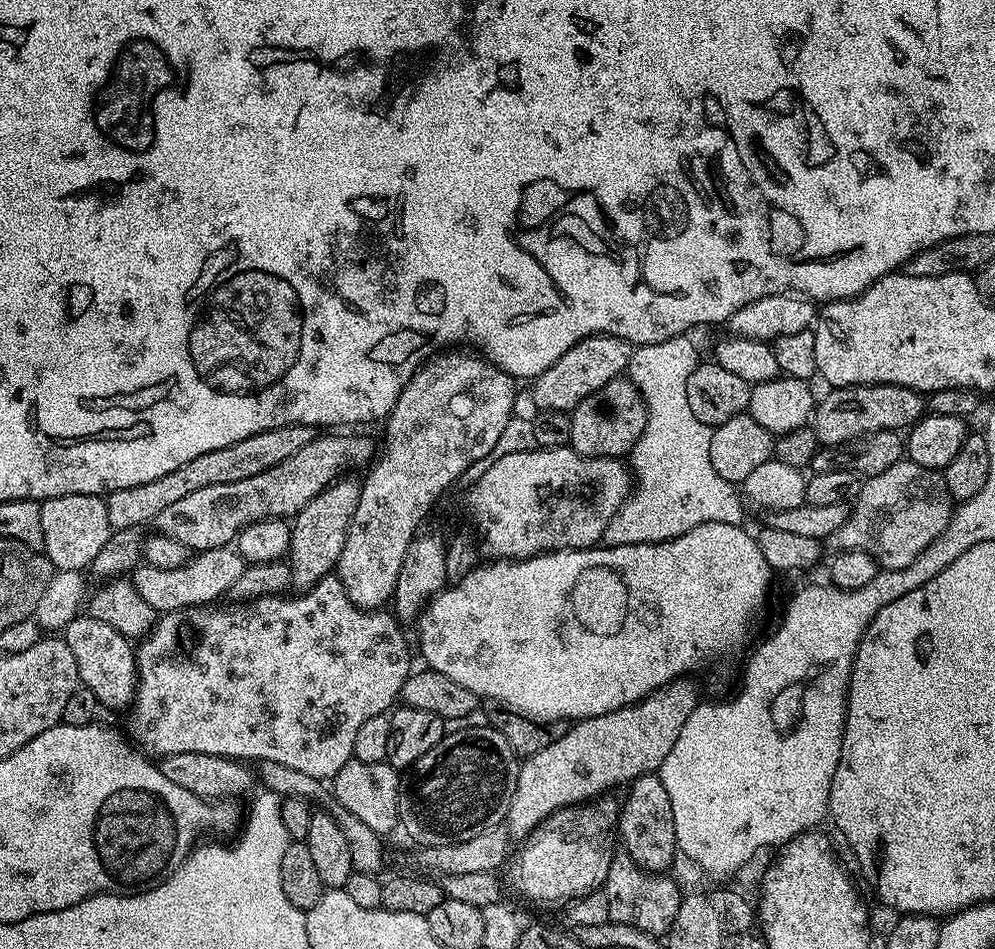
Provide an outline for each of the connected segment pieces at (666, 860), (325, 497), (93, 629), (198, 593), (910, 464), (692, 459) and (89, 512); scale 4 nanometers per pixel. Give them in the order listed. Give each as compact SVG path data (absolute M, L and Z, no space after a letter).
M659 775L639 776L631 781L628 797L622 800L618 836L623 851L634 858L634 862L647 872L664 874L669 871L672 859L677 859L676 835L674 834L674 810L670 810L670 794L662 786Z
M344 474L322 494L316 495L293 519L288 561L291 564L291 587L298 592L312 588L322 577L335 571L346 546L350 522L360 501L359 479Z
M81 614L67 624L64 639L75 656L81 685L88 688L103 707L125 709L136 692L136 652L131 641L106 622L87 614Z
M235 547L211 548L193 555L182 566L174 570L158 570L154 566L141 563L131 573L132 584L146 598L146 602L157 614L177 612L183 608L202 608L217 603L219 596L227 597L231 593L234 582L242 578L246 561Z
M913 460L898 461L890 470L882 470L882 474L867 477L863 481L860 492L851 505L846 522L836 531L835 543L840 543L841 549L857 548L876 559L877 565L884 570L902 570L910 566L946 530L952 518L954 501L950 490L946 490L943 475L935 468L923 468Z
M685 334L632 349L626 376L642 394L648 417L646 430L630 453L634 487L604 531L603 543L609 548L657 544L710 522L745 523L745 505L737 485L718 478L710 463L712 428L694 418L686 398L686 382L702 360L692 338Z
M66 494L58 498L50 498L40 505L42 510L42 538L45 556L57 572L83 573L91 569L94 558L106 546L113 534L110 518L106 514L104 496L90 494Z

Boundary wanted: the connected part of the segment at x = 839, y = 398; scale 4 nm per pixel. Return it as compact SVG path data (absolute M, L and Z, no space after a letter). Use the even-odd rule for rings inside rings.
M856 384L852 388L832 388L817 403L810 427L824 446L859 441L873 432L907 430L925 415L926 400L921 393L893 384Z

